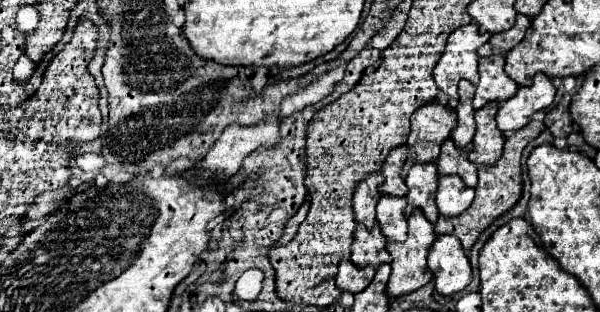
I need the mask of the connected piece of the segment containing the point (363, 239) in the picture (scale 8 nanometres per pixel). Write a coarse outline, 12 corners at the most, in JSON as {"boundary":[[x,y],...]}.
{"boundary":[[356,225],[350,261],[378,267],[392,261],[378,225]]}

